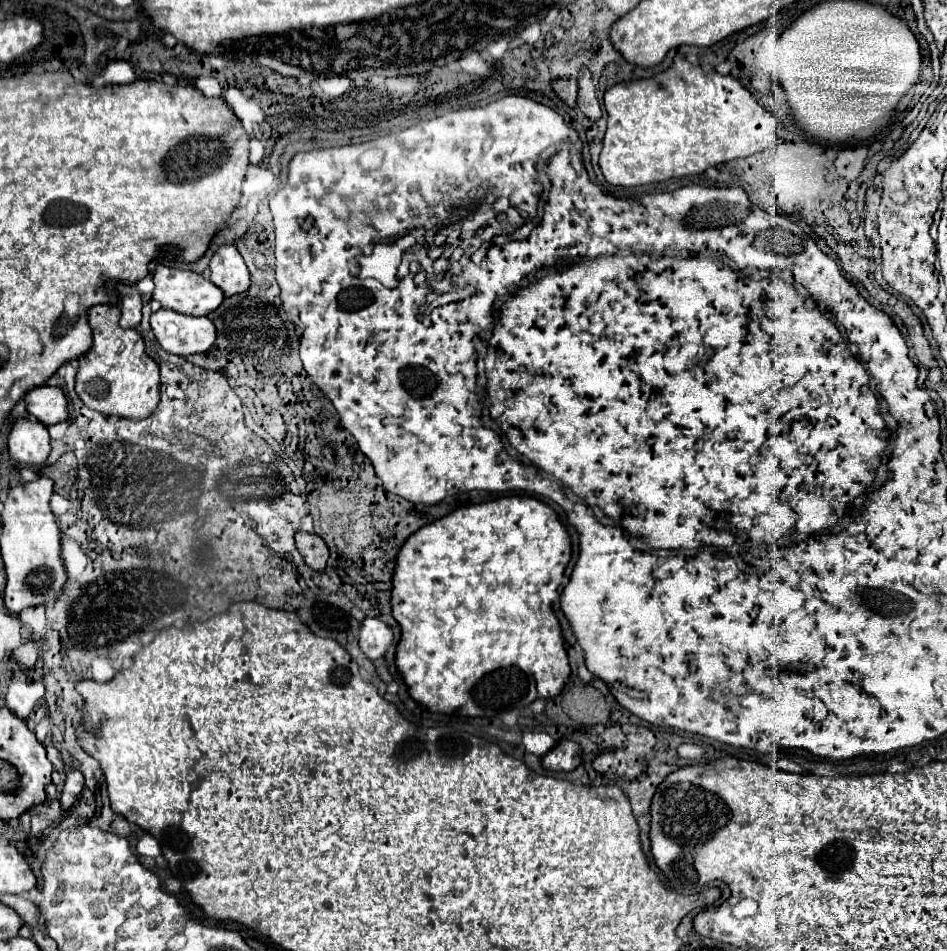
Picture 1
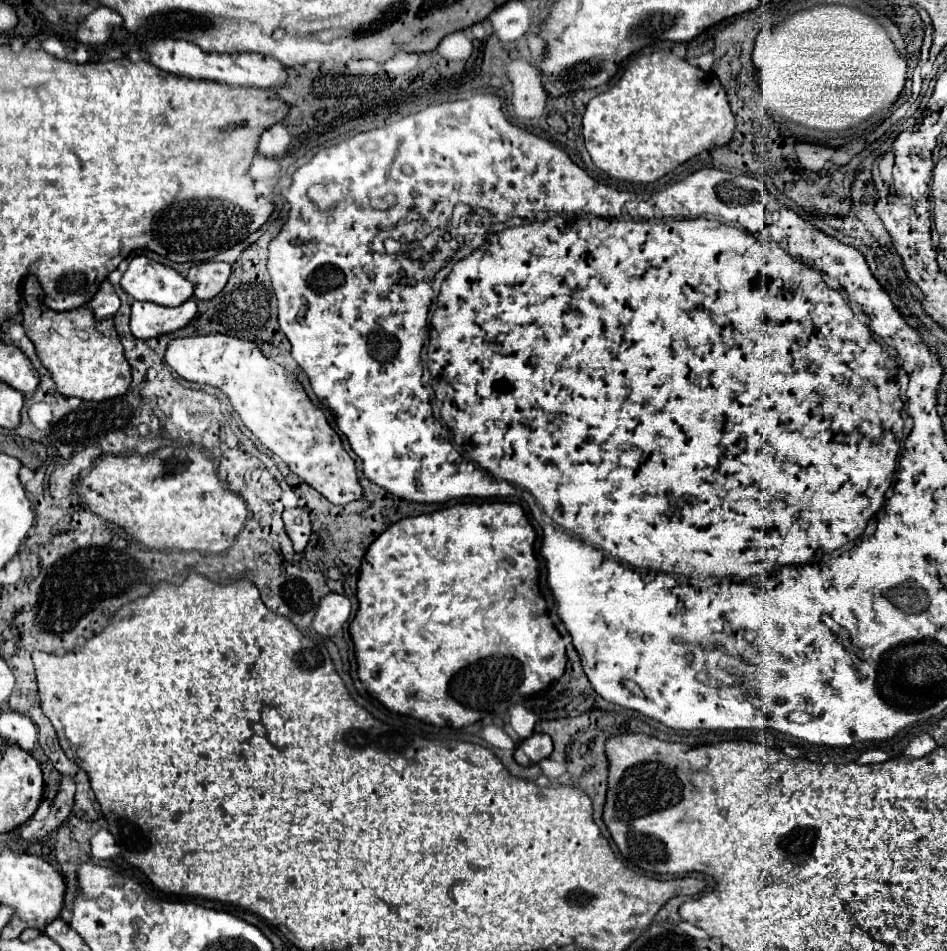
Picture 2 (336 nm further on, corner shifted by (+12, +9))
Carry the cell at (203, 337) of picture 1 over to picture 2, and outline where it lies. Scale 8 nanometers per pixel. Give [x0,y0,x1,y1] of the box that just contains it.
[130,300,196,340]

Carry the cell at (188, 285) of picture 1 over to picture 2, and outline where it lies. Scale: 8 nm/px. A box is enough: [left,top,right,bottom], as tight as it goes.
[120,256,194,306]

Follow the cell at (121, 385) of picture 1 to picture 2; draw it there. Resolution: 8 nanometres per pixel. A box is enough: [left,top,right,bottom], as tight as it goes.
[22,276,132,402]

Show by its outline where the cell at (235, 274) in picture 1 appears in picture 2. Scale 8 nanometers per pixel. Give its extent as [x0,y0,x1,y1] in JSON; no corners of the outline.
[188,260,232,300]

